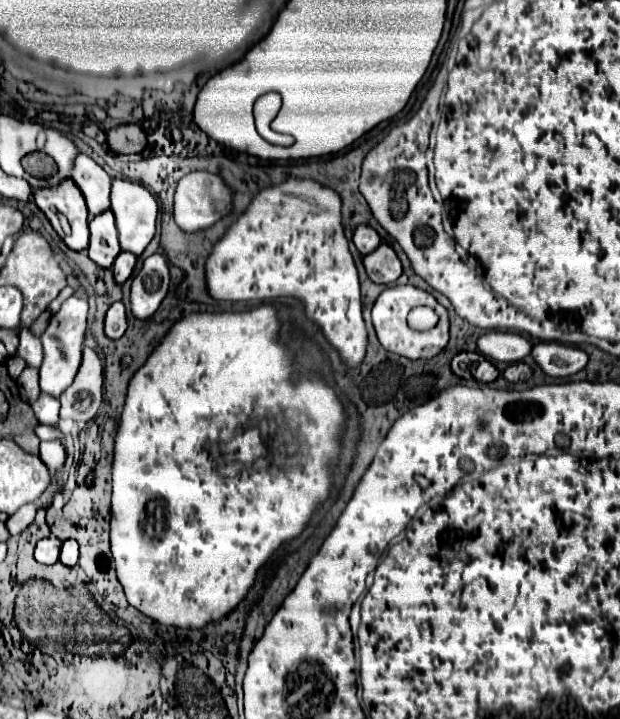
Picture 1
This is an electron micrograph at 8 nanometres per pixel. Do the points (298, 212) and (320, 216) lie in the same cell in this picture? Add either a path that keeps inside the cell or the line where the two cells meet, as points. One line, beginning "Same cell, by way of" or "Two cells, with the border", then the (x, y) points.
Same cell, by way of (299, 227), (308, 225)

